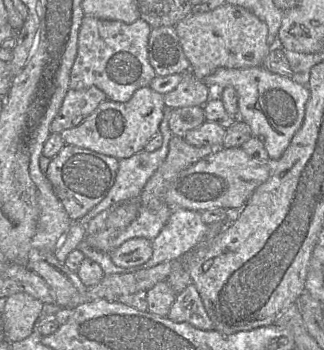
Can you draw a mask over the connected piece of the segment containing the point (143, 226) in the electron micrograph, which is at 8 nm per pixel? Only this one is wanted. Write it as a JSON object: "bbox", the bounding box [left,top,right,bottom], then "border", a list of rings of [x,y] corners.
{"bbox":[112,204,172,251],"border":[[[167,204],[159,209],[141,206],[138,216],[112,241],[112,251],[132,238],[142,237],[152,241],[166,224],[171,212],[172,208]]]}

